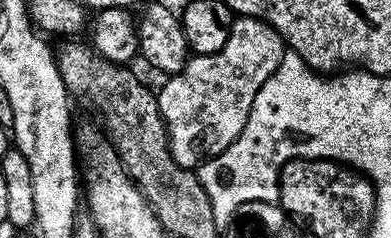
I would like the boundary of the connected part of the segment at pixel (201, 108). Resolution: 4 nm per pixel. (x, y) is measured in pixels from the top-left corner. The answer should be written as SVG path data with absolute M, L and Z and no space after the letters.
M238 16L231 27L227 43L220 51L190 56L183 71L172 74L166 80L169 82L156 90L159 111L165 120L165 130L169 132L169 150L175 163L196 170L206 159L218 157L243 131L251 115L251 103L255 103L255 95L259 95L259 87L271 79L275 67L279 67L286 52L285 40L268 21L260 17Z

